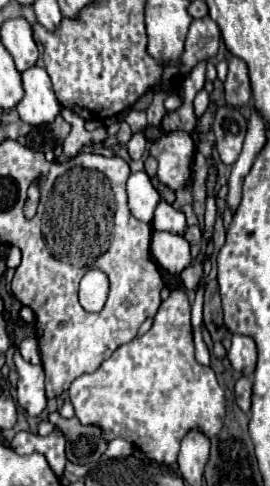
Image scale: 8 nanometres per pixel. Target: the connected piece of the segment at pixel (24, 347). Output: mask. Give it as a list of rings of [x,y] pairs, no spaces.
[[[26,338],[22,340],[22,344],[18,346],[22,358],[30,364],[40,364],[40,352],[38,352],[38,342],[36,338]]]

